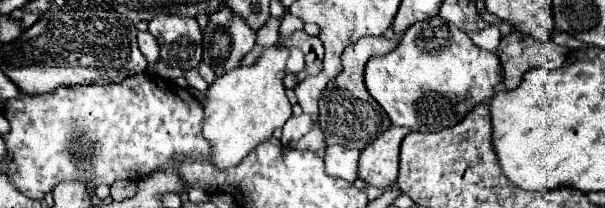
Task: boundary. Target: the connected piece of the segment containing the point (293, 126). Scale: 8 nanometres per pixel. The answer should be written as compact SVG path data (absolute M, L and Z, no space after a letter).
M299 115L299 117L291 117L287 119L287 123L283 125L283 135L281 135L281 143L283 147L295 147L295 143L309 133L313 127L313 121L309 115Z

